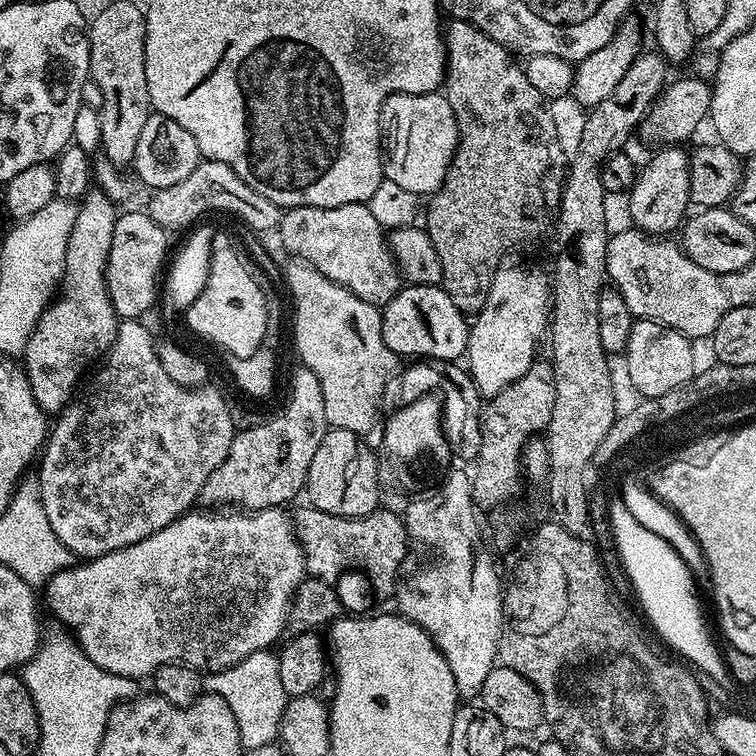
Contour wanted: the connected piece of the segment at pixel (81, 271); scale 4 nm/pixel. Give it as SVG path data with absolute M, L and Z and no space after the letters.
M89 190L84 195L84 199L79 201L74 230L70 230L70 242L66 246L64 277L60 280L59 289L52 303L38 318L24 347L22 367L30 382L30 390L45 414L59 414L72 401L73 395L81 383L80 375L88 367L91 369L107 353L116 337L118 317L108 297L104 275L110 254L110 238L114 238L117 215L117 205L102 190Z

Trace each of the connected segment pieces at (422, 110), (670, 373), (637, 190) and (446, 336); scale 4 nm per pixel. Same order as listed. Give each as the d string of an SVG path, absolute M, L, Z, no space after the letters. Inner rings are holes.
M439 91L426 94L394 94L380 111L380 147L384 153L384 174L421 198L439 190L452 165L460 131L450 102Z
M633 319L630 338L622 361L628 367L628 380L641 397L650 397L669 393L670 390L695 376L698 371L696 356L692 353L693 341L665 324L653 320Z
M664 146L636 173L636 180L626 193L631 227L639 228L650 236L661 238L683 225L690 212L690 162L689 153L680 146ZM689 208L689 209L688 209Z
M413 284L411 286L401 287L400 293L395 296L390 303L383 305L382 308L382 338L386 338L386 346L390 346L390 350L396 353L397 357L404 358L404 356L416 356L412 358L427 358L432 362L456 362L456 360L465 355L468 350L468 330L470 327L469 321L466 319L465 313L457 306L456 301L450 298L450 294L444 291L443 287L435 284Z

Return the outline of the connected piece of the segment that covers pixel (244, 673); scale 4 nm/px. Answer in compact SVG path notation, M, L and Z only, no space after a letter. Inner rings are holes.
M275 651L255 652L224 672L210 672L203 677L203 691L222 698L226 706L230 706L234 722L238 722L241 749L266 746L279 737L282 714L290 699L286 690L282 690L282 677L278 675L279 661Z

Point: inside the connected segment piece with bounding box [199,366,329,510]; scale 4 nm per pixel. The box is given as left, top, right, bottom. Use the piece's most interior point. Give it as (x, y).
(267, 465)

